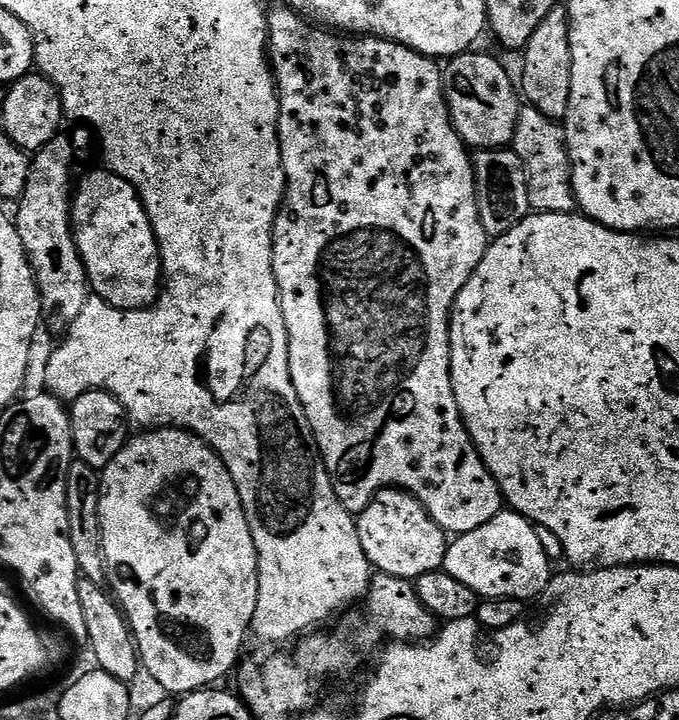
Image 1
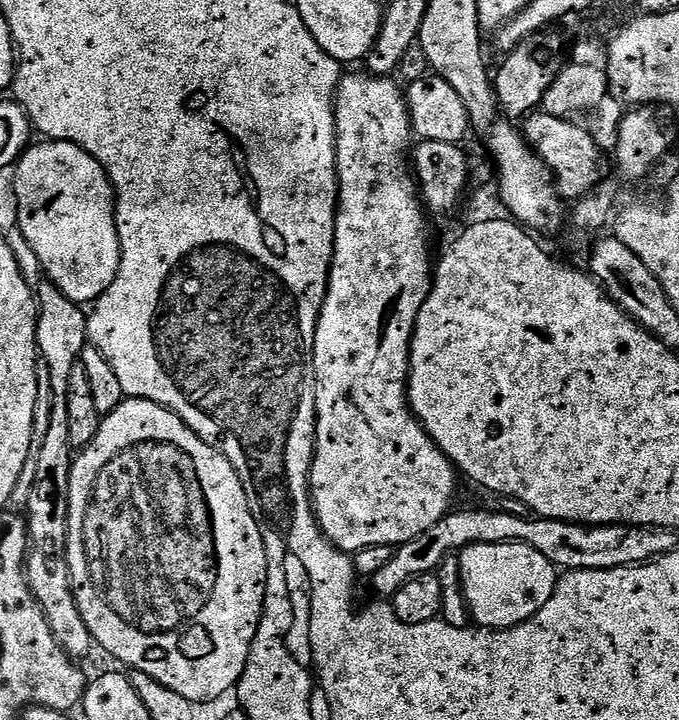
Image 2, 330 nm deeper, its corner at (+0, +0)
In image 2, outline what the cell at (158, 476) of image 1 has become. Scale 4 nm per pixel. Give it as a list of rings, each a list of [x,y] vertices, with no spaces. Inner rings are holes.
[[[126,398],[111,414],[101,419],[98,434],[94,434],[94,442],[90,442],[90,446],[79,449],[78,455],[72,461],[72,473],[70,474],[70,522],[68,523],[68,561],[70,562],[72,589],[76,595],[78,610],[82,610],[82,618],[90,630],[93,641],[99,647],[101,644],[114,659],[128,664],[127,667],[129,669],[137,668],[142,670],[142,674],[150,674],[150,678],[158,678],[158,682],[162,682],[162,686],[170,686],[170,690],[178,690],[178,694],[182,694],[182,698],[190,701],[212,700],[225,693],[226,690],[235,688],[240,683],[240,676],[246,670],[248,655],[252,649],[252,643],[264,613],[264,595],[266,594],[266,582],[268,581],[266,546],[264,545],[262,534],[258,530],[258,522],[254,522],[252,517],[252,511],[246,498],[246,490],[242,486],[234,466],[218,450],[214,450],[209,444],[202,442],[202,438],[198,438],[198,434],[194,434],[194,430],[190,430],[190,426],[186,426],[186,422],[182,418],[178,418],[178,414],[174,414],[168,408],[164,408],[160,404],[155,404],[149,400]]]

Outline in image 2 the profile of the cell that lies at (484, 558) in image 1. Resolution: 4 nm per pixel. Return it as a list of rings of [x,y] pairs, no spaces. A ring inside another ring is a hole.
[[[475,544],[459,553],[460,561],[460,585],[464,588],[464,597],[468,603],[468,609],[472,611],[472,619],[482,628],[513,628],[522,622],[526,622],[550,598],[556,589],[558,569],[538,550],[534,550],[529,544]]]

